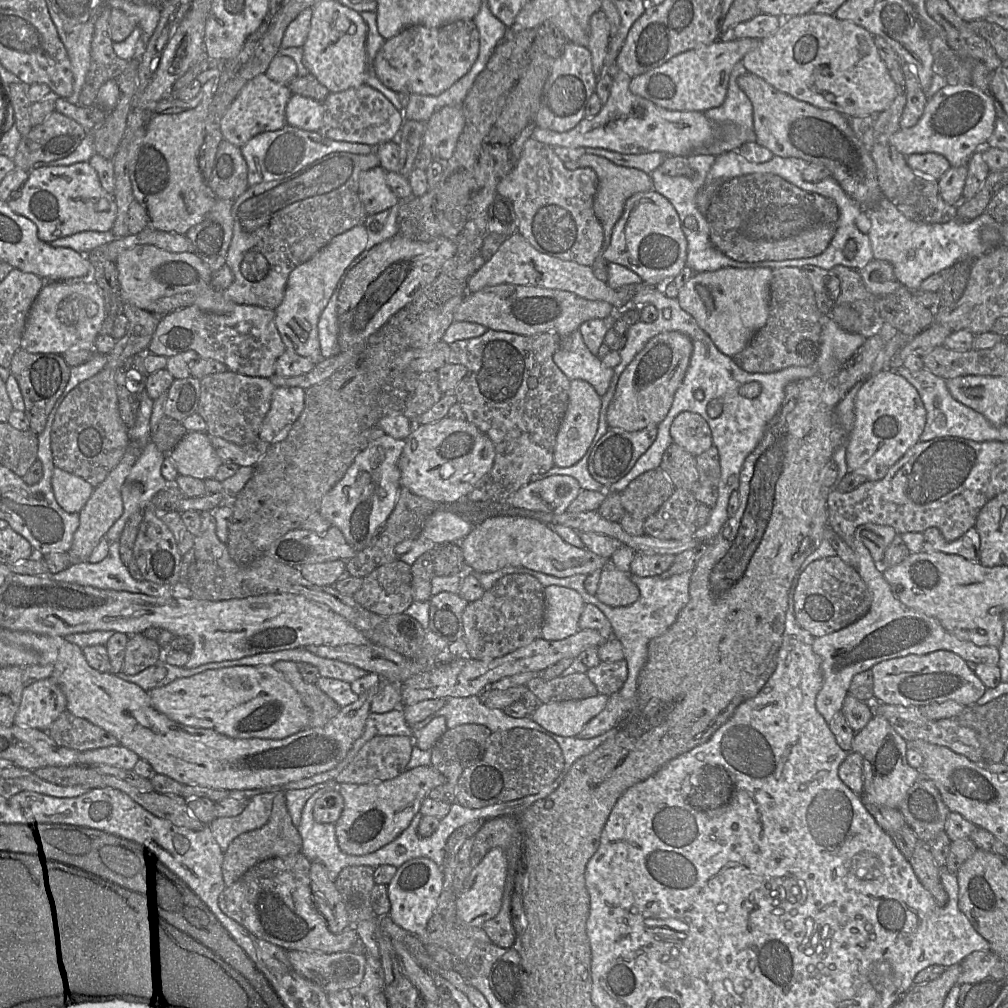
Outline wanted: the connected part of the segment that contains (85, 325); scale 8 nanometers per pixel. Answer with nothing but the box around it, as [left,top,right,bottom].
[21,279,105,355]

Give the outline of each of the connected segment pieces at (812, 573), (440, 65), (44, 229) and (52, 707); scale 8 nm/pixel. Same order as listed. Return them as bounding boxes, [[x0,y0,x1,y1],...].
[[794,555,872,638],[374,19,479,95],[6,162,117,243],[14,676,66,731]]

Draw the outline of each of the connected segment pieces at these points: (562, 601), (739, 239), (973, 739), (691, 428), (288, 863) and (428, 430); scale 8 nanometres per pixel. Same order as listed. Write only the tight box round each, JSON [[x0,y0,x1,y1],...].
[[542,585,585,640],[706,173,839,262],[873,701,984,764],[670,411,713,456],[219,852,358,954],[398,416,495,505]]

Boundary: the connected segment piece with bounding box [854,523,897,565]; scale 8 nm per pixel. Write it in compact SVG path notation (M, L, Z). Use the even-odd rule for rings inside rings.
M865 523L857 527L854 537L865 545L873 560L881 565L884 552L896 535L896 530L891 526Z

